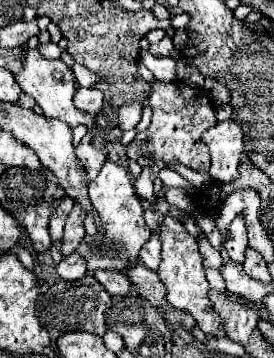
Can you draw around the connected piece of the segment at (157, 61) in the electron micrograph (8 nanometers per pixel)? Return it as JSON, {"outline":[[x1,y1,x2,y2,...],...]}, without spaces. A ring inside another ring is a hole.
{"outline":[[147,49,141,51,141,63,155,75,155,79,159,81,173,81,177,79,177,63,171,57,161,57,161,55,153,55]]}

